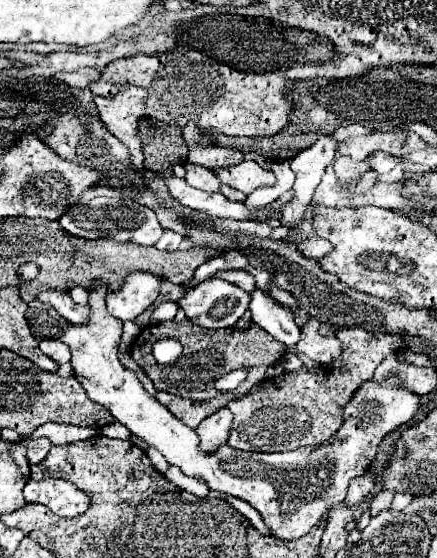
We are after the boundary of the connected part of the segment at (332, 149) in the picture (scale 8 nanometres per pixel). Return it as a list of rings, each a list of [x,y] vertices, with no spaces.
[[[332,134],[320,136],[316,144],[302,150],[290,160],[292,170],[296,172],[294,198],[284,206],[284,226],[298,226],[298,220],[304,216],[306,206],[310,204],[316,186],[322,180],[324,168],[334,160],[340,142]]]

